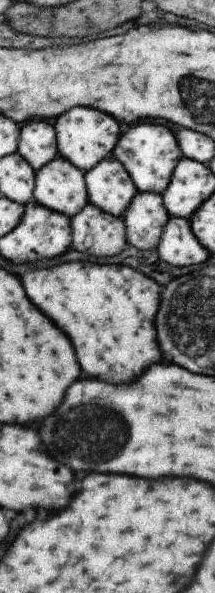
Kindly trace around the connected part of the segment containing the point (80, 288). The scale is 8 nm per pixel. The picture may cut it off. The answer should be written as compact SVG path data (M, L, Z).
M66 263L50 269L32 269L22 277L30 301L46 313L74 343L78 363L88 375L102 375L108 383L128 383L138 379L150 365L162 359L156 343L154 317L158 311L162 287L130 267L98 267L92 263Z

